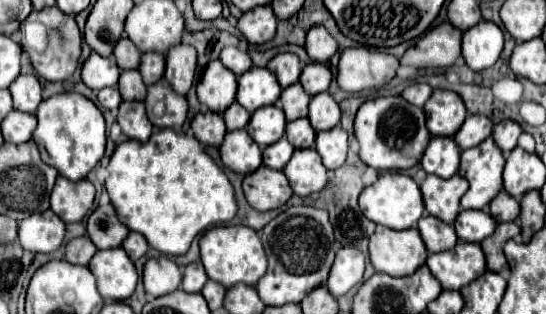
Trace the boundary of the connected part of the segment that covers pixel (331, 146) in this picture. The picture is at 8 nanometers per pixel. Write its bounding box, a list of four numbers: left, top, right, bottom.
[317,125,347,169]

